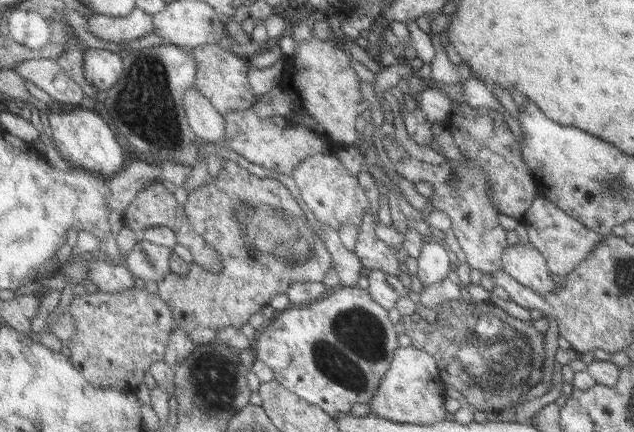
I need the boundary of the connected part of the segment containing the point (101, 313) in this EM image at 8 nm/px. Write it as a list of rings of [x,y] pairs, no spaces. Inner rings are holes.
[[[146,285],[141,289],[130,287],[120,293],[102,291],[74,295],[70,311],[76,322],[76,333],[66,344],[70,349],[70,359],[83,372],[84,377],[94,388],[115,388],[133,392],[144,383],[146,371],[156,362],[164,360],[168,342],[176,329],[175,313],[159,294],[152,295]]]

